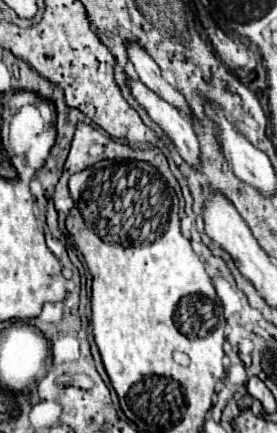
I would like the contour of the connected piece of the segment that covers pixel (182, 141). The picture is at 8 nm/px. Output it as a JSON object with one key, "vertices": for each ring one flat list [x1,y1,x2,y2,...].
{"vertices":[[128,77,128,87,130,87,134,99,152,117,152,121,156,121,164,129,164,133,170,137,170,141,174,143,174,147,178,149,182,159,196,167,200,147,198,147,198,139,194,135,190,121,176,107,172,107,170,103,160,99,152,89,142,85,142,81]]}

